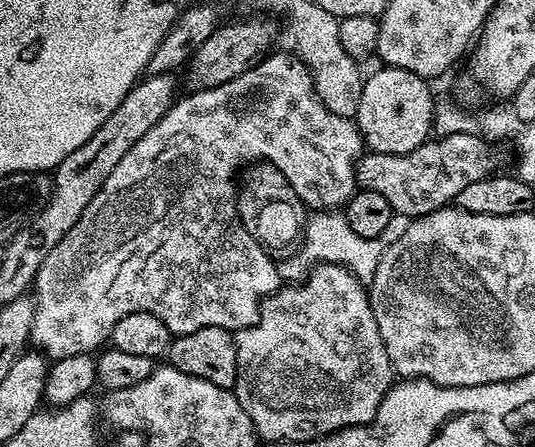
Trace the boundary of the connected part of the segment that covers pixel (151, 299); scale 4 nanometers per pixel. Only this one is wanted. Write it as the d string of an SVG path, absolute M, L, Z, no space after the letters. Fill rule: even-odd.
M289 52L277 53L263 57L240 76L228 80L228 84L220 84L207 90L195 90L187 93L187 98L179 97L167 114L155 126L148 128L148 132L144 132L144 136L140 136L140 140L136 140L136 144L132 144L128 152L124 152L124 160L120 160L120 164L112 168L112 176L108 176L100 192L92 196L92 204L84 208L80 220L76 220L76 224L72 224L72 228L62 237L60 244L56 244L56 248L52 248L48 256L44 256L44 264L40 264L32 287L34 319L30 342L38 345L39 347L35 347L47 359L57 360L64 356L94 354L110 342L110 333L114 331L116 324L120 324L120 320L124 320L124 316L132 312L148 312L156 316L162 321L164 328L168 328L174 336L200 332L200 328L224 328L237 332L256 324L258 313L262 311L262 301L279 289L280 279L278 266L270 259L273 257L248 234L238 215L239 191L236 189L236 182L234 186L234 173L242 165L245 167L247 164L270 163L275 166L295 189L299 200L311 211L333 211L335 208L345 207L346 201L354 195L356 189L354 167L364 153L362 135L351 119L336 116L336 112L328 112L328 108L324 108L322 99L314 91L310 69L299 58Z

